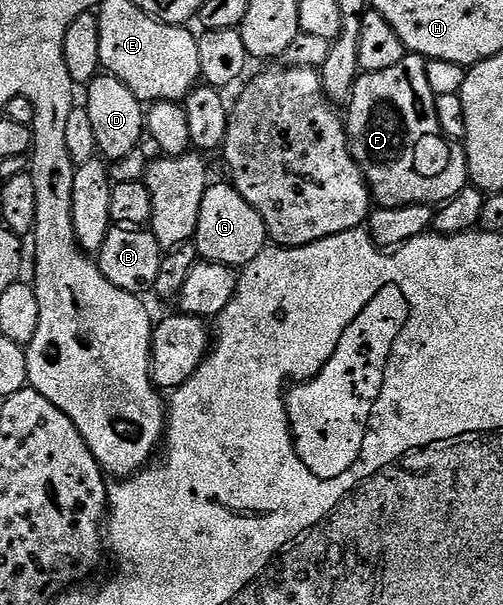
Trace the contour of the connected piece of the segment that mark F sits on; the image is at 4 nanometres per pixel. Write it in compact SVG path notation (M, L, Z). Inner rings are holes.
M408 55L396 63L396 67L388 67L388 71L376 71L375 73L362 73L356 84L354 84L354 93L348 102L349 113L345 116L346 136L350 140L350 153L354 156L354 161L362 169L366 177L366 185L370 189L370 195L375 206L387 209L388 207L408 207L409 205L433 205L435 207L447 203L470 181L470 168L466 158L466 146L462 143L455 143L449 137L444 135L440 127L440 119L436 119L436 97L432 87L428 87L428 71L426 70L427 58L417 55Z

